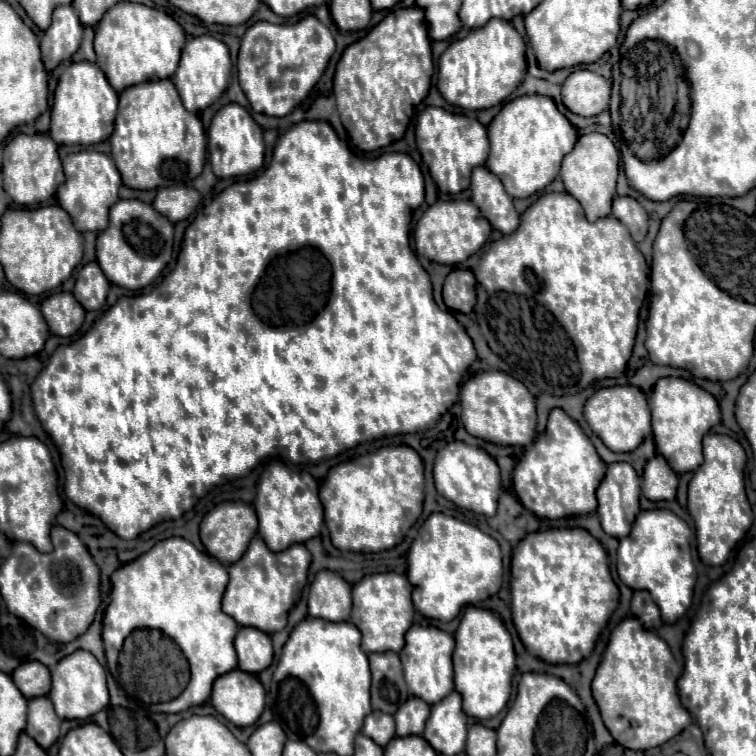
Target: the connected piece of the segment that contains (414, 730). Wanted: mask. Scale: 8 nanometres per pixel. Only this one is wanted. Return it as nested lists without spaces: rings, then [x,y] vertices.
[[[408,698],[398,712],[396,718],[396,736],[410,736],[410,734],[422,734],[424,724],[428,720],[430,706],[420,698]]]

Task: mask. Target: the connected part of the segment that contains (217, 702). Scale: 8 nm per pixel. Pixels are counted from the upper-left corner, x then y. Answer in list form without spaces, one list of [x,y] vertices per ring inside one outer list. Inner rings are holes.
[[[232,670],[214,682],[212,706],[234,726],[252,726],[264,710],[266,692],[254,674]]]

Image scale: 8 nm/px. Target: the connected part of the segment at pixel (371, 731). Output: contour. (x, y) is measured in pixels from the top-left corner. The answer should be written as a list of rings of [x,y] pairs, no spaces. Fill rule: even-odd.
[[[374,710],[372,714],[366,716],[362,734],[376,740],[376,744],[380,744],[380,746],[386,746],[388,740],[394,738],[394,718],[390,714]]]

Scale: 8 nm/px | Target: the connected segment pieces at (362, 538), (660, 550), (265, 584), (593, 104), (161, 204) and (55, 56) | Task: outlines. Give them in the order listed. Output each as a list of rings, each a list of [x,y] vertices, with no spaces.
[[[386,446],[334,466],[320,486],[324,520],[332,544],[350,552],[394,548],[422,514],[424,468],[410,446]]]
[[[644,510],[636,516],[636,522],[632,526],[632,532],[620,540],[618,546],[618,576],[620,580],[630,586],[632,590],[646,590],[650,592],[652,600],[658,604],[660,612],[662,612],[662,620],[666,624],[674,624],[676,620],[680,620],[684,616],[684,612],[690,608],[692,604],[692,594],[694,594],[694,584],[696,584],[696,570],[690,558],[690,539],[692,530],[690,526],[678,518],[674,512],[670,510]]]
[[[254,536],[248,552],[232,566],[228,566],[230,582],[222,598],[222,610],[232,616],[240,626],[260,628],[262,632],[278,632],[288,624],[288,612],[298,602],[302,588],[306,586],[308,568],[312,556],[304,544],[294,544],[284,552],[272,552]]]
[[[576,70],[562,84],[562,104],[584,118],[608,110],[610,82],[596,72]]]
[[[172,186],[172,188],[158,188],[154,208],[164,214],[172,222],[186,220],[198,206],[200,194],[194,188],[186,186]]]
[[[58,6],[54,10],[52,24],[40,40],[42,62],[48,72],[54,70],[60,62],[72,58],[72,54],[80,48],[82,30],[84,28],[72,6]]]

